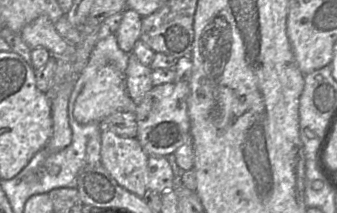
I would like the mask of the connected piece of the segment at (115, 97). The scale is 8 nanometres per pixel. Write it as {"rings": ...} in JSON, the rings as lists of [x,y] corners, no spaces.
{"rings":[[[106,63],[84,84],[74,107],[80,124],[102,121],[116,112],[134,112],[136,105],[127,93],[125,73]]]}

